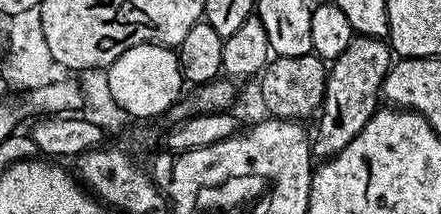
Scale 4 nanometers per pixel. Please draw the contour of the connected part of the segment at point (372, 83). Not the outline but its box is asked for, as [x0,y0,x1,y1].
[311,35,393,162]

